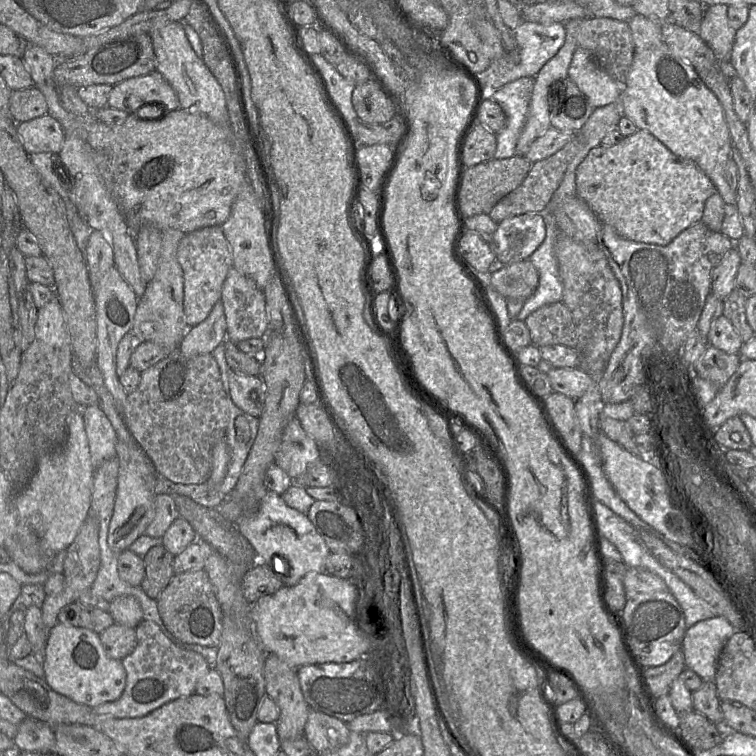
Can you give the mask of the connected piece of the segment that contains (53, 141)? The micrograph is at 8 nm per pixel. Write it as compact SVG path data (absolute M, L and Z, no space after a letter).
M49 114L17 123L16 131L29 155L47 153L57 156L65 138L62 126Z

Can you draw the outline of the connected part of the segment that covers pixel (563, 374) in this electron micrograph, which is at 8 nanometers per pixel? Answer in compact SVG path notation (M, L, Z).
M552 368L547 373L553 391L579 399L592 384L592 377L580 368Z

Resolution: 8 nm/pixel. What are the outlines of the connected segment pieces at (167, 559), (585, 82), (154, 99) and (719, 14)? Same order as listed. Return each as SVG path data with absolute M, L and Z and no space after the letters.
M163 544L152 547L143 557L145 576L140 587L148 597L157 600L175 575L174 557Z
M581 47L574 51L568 78L595 108L619 102L622 95L622 85L596 63L588 50Z
M156 70L146 75L132 77L113 86L107 103L108 107L123 110L129 114L142 112L142 116L148 114L148 110L145 109L146 105L154 105L155 108L164 109L167 112L180 108L179 98L175 90Z
M728 5L705 6L698 36L713 51L718 61L730 61L736 30L728 22Z

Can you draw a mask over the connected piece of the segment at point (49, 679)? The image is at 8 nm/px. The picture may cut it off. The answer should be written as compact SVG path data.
M57 622L49 631L43 657L44 680L57 693L88 707L117 700L126 685L121 660L109 657L99 634Z

